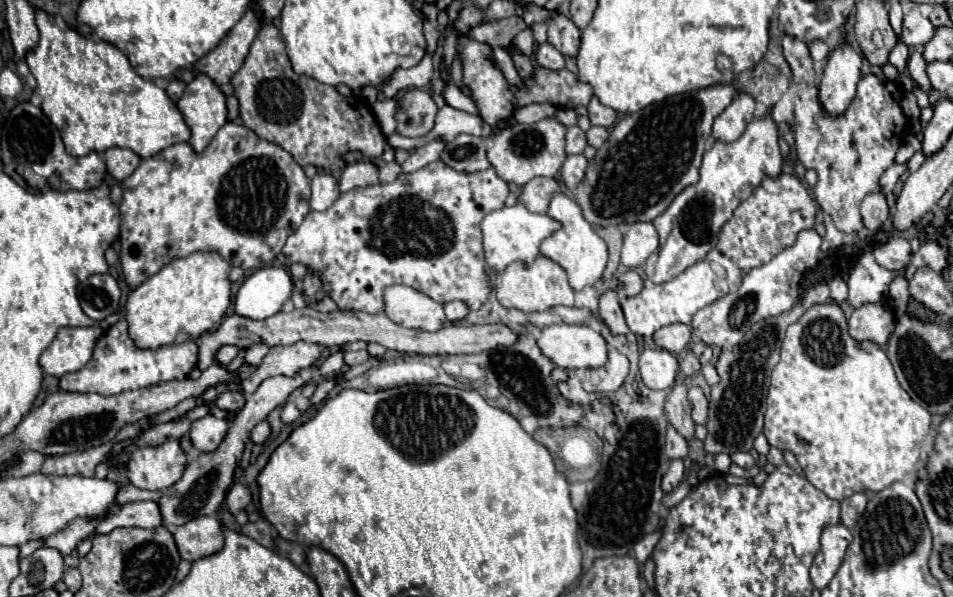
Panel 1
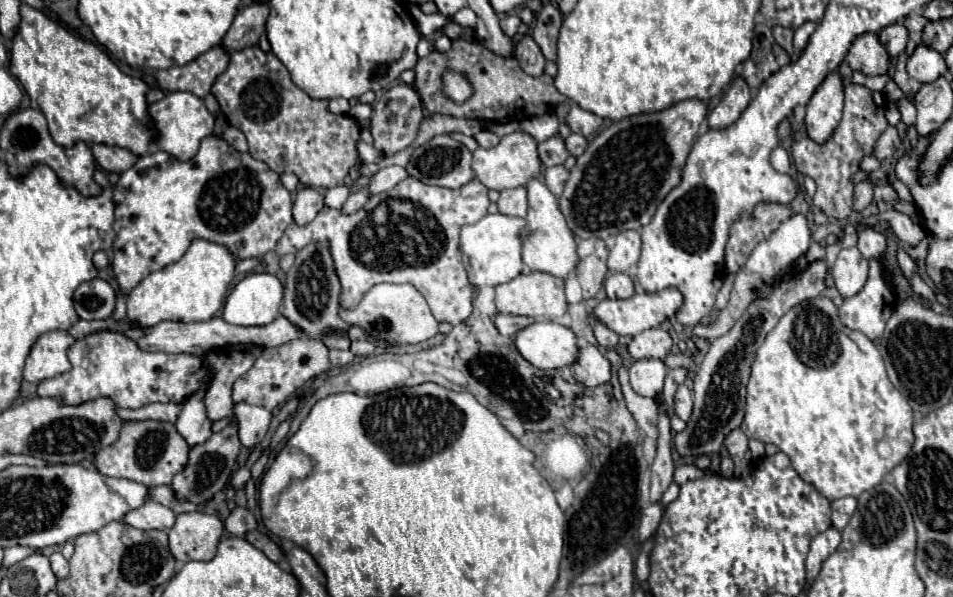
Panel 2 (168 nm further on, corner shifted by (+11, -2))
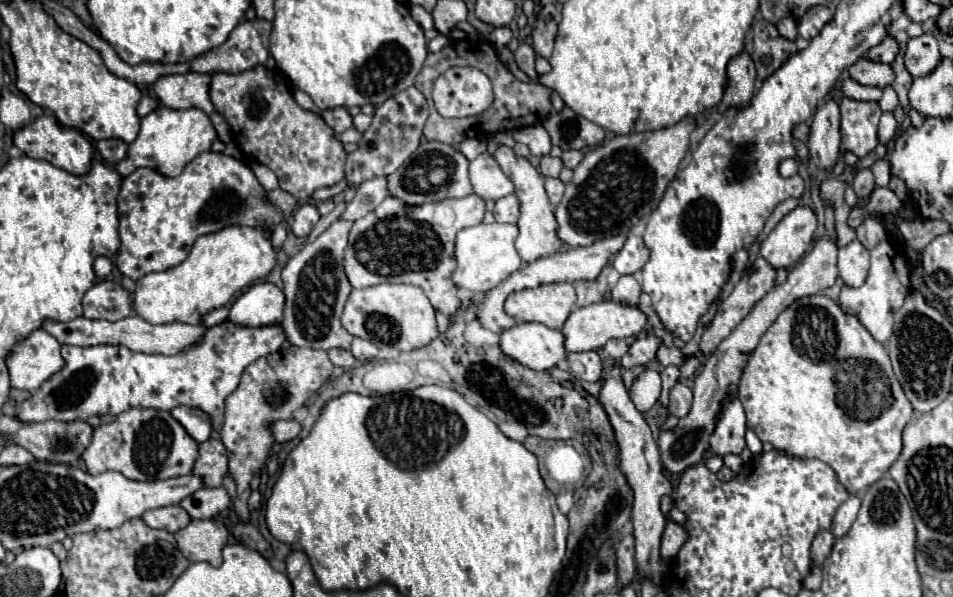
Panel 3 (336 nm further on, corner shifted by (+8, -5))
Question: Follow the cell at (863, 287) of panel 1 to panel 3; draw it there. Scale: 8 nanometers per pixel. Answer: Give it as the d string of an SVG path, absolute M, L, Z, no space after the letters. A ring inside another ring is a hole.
M852 240L850 244L838 250L838 270L844 284L862 286L870 266L868 258L870 258L870 252L858 240Z

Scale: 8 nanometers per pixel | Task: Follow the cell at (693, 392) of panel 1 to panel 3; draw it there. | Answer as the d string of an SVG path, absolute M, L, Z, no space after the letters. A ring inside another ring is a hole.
M676 382L676 386L670 390L670 402L668 402L670 414L684 418L690 412L690 402L692 402L692 390L684 382Z

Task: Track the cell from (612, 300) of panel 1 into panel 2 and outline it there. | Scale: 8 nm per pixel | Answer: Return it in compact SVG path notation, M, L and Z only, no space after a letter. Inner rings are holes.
M599 321L593 325L593 331L595 331L597 343L599 343L601 347L615 347L617 341L619 341L619 335L617 335L615 331L611 331L607 325L599 323Z

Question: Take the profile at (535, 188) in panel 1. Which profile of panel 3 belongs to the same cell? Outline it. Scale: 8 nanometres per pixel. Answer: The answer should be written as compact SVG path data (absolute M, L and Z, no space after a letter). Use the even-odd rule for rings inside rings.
M508 194L500 200L496 200L496 206L494 206L494 218L496 222L506 222L506 224L516 224L518 220L518 200L514 198L514 194Z

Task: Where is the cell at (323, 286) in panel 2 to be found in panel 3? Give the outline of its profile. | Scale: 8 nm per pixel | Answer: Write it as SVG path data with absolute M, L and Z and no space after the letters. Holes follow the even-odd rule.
M336 220L324 234L320 234L314 242L308 242L282 270L284 282L284 316L282 326L286 330L288 342L294 346L308 348L344 348L350 350L352 336L340 324L340 316L344 304L350 296L350 282L344 274L344 250L348 244L348 232L352 222Z

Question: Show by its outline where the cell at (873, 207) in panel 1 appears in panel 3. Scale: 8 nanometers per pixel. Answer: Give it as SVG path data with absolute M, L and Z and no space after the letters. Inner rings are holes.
M862 168L856 172L854 180L852 180L852 188L856 190L856 196L870 196L874 190L874 176L870 172L870 168Z

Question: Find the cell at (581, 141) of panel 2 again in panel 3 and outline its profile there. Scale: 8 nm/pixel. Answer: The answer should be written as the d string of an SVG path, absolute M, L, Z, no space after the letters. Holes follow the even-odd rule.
M568 150L568 152L564 152L560 158L562 158L562 162L564 162L566 168L574 170L574 168L578 166L578 162L582 160L582 152L580 152L580 150Z

